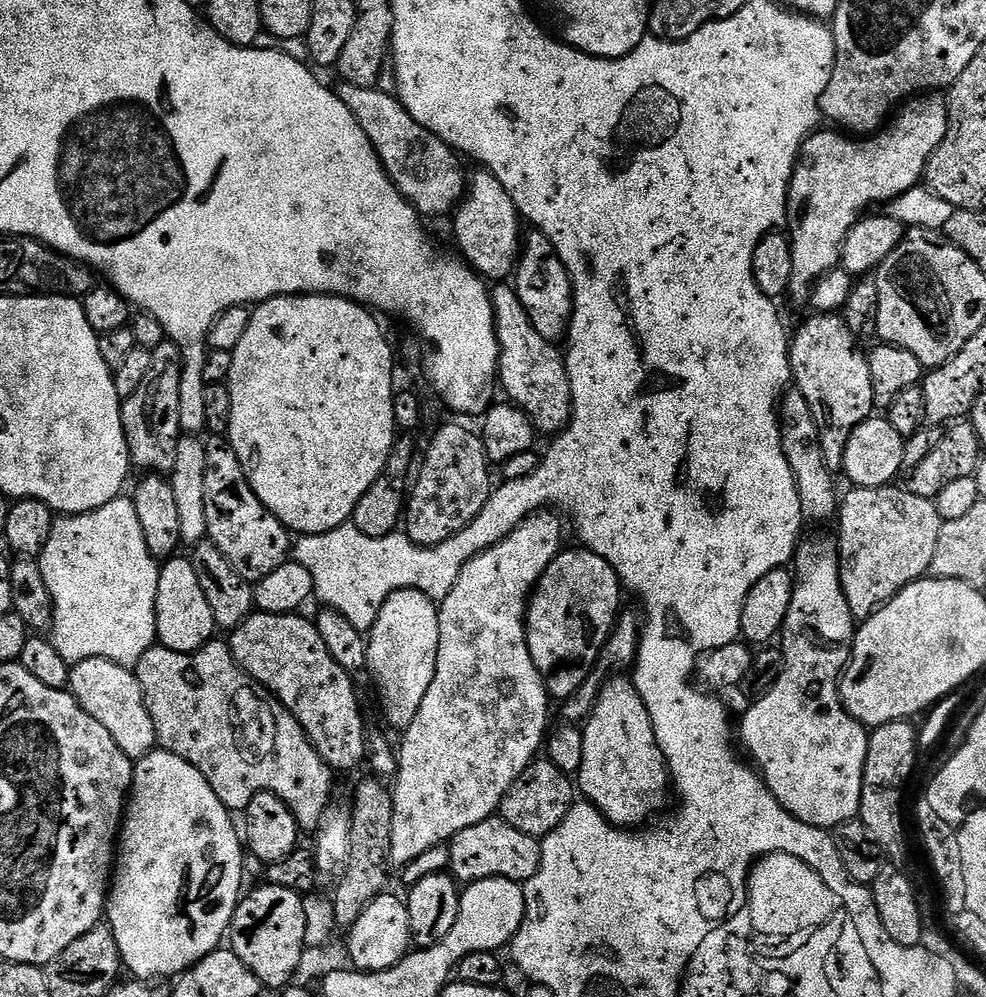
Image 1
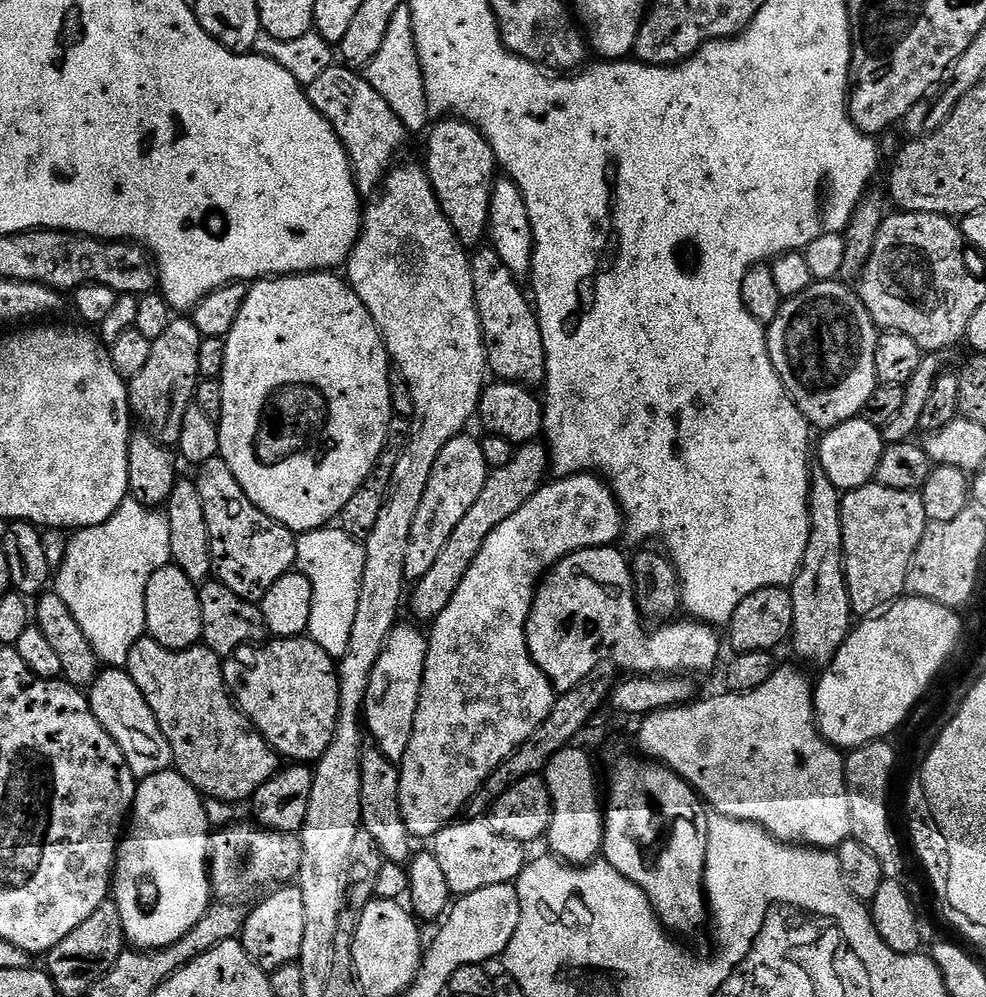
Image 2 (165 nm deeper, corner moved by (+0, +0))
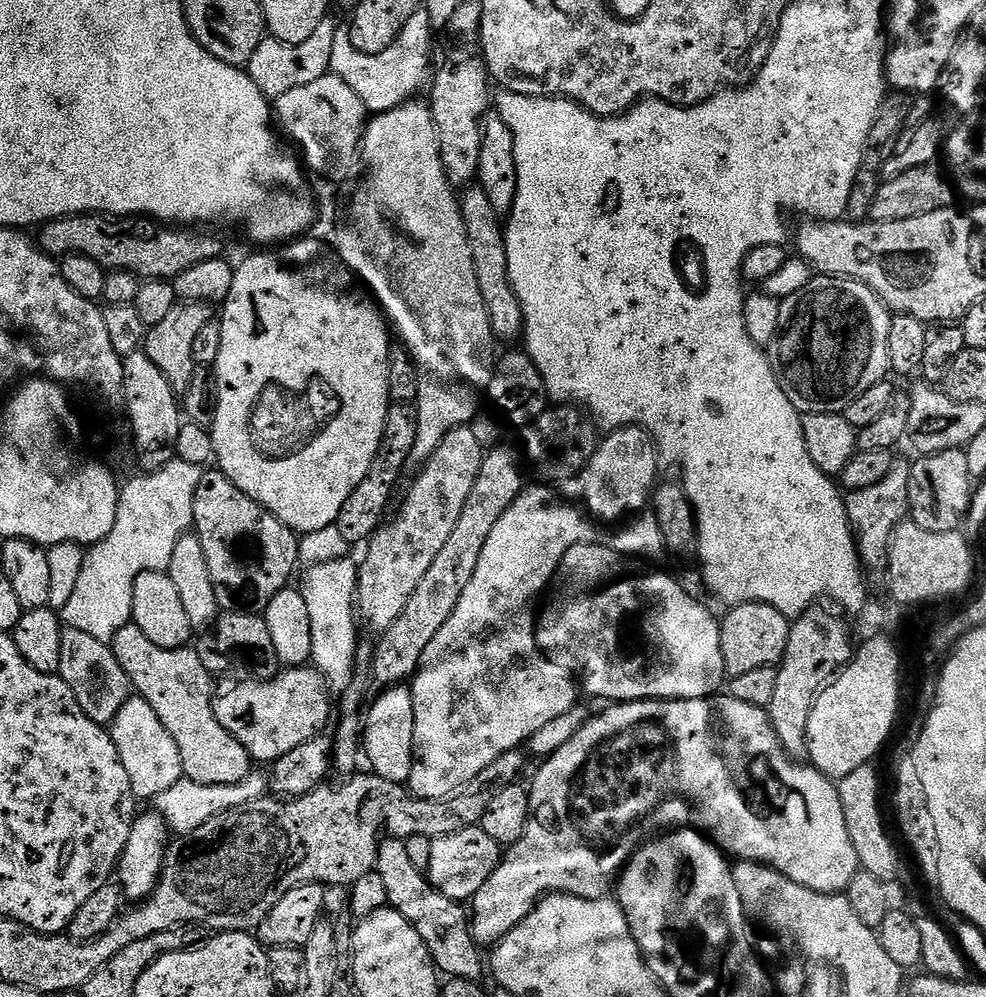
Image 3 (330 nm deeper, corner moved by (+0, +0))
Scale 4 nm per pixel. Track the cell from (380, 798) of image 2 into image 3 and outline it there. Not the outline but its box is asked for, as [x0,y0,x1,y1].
[376,839,486,980]

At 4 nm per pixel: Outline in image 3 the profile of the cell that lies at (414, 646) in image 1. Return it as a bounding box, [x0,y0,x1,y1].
[362,686,414,785]

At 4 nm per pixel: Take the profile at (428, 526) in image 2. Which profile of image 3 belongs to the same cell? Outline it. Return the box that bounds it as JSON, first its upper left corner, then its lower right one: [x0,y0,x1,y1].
[356,426,486,634]

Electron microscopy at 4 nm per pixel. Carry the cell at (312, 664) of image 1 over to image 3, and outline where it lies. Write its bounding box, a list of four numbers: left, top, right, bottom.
[213,666,334,765]

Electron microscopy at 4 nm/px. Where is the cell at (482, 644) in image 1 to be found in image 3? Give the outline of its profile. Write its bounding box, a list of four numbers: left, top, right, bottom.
[406,426,665,800]

